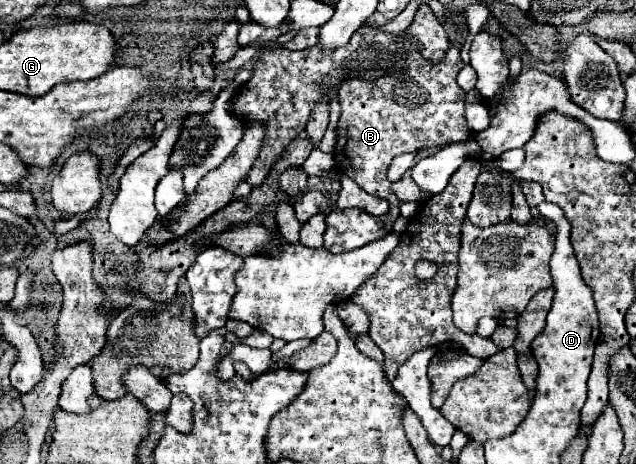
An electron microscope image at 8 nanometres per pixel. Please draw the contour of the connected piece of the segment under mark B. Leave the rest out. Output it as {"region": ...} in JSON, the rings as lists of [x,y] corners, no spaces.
{"region":[[[412,35],[402,43],[404,55],[396,57],[388,75],[374,81],[346,79],[340,85],[340,119],[338,141],[334,149],[336,167],[342,169],[360,189],[390,203],[390,211],[382,217],[370,217],[370,241],[392,231],[392,223],[400,217],[400,201],[390,189],[386,169],[396,155],[424,148],[461,142],[470,137],[464,116],[466,93],[458,87],[456,75],[464,67],[460,59],[460,43],[452,43],[442,61],[430,63],[418,51],[418,39]]]}

